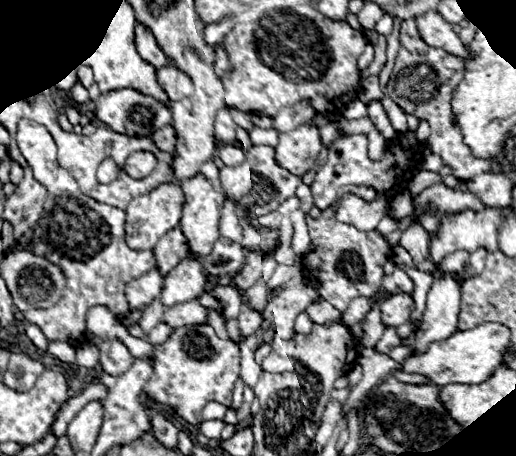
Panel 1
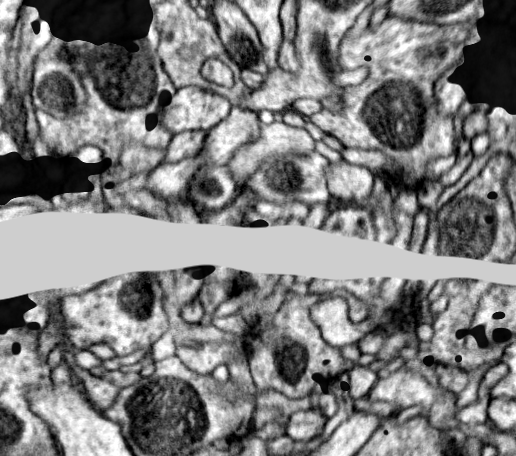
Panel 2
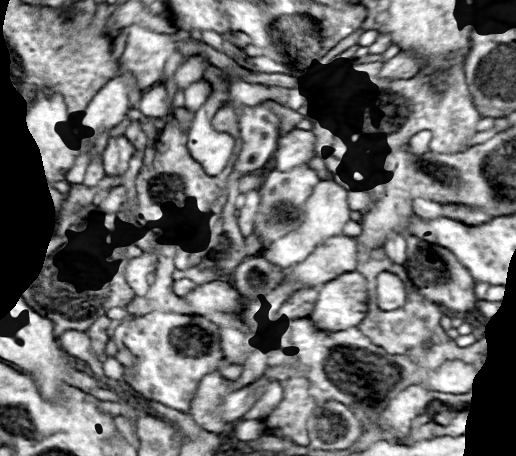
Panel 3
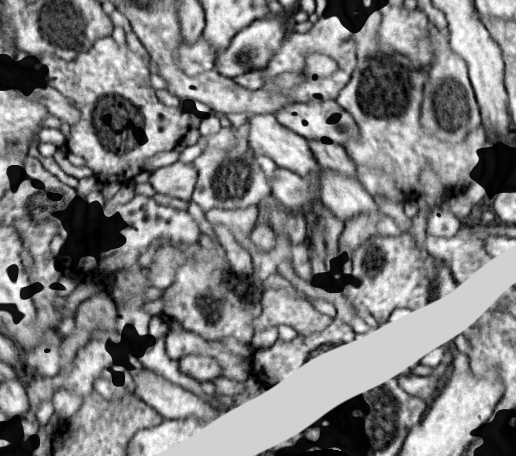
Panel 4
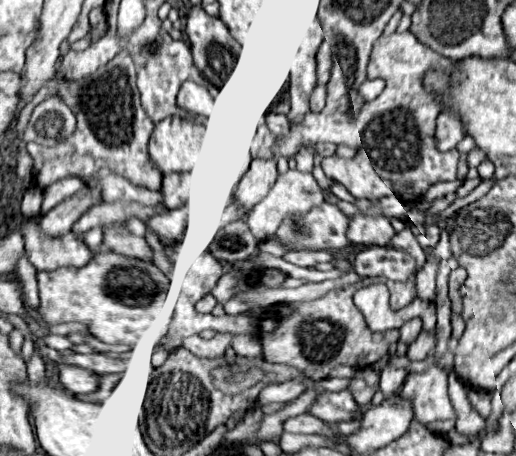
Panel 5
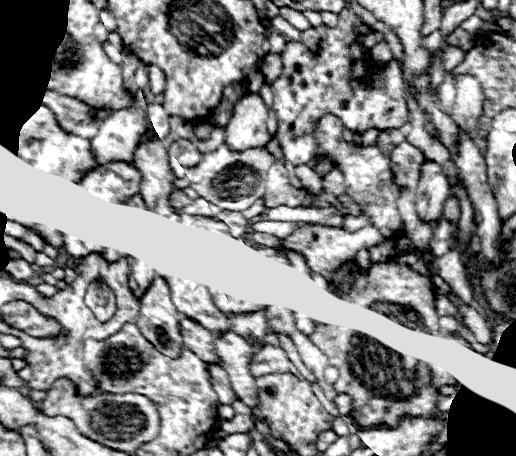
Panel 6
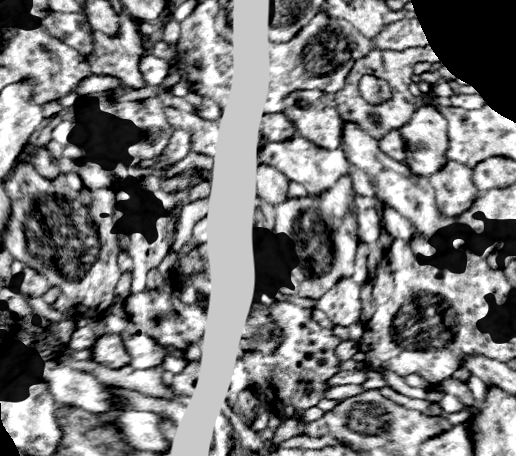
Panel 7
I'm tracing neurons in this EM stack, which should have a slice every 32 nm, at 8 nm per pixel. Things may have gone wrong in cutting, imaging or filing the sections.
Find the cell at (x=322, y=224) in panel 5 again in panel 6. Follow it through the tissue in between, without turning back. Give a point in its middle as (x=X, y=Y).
(x=233, y=182)

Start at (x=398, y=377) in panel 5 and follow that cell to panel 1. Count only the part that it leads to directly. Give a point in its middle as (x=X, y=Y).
(x=416, y=241)

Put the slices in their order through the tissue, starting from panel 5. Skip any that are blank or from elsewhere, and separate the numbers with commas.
5, 3, 2, 1, 4, 7, 6

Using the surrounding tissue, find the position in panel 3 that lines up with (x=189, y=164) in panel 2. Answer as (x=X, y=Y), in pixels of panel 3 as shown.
(x=275, y=299)

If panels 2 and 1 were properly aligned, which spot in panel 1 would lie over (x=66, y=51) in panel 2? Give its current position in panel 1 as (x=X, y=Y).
(x=19, y=244)

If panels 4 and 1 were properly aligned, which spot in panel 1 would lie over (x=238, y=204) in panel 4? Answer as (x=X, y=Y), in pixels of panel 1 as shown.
(x=269, y=209)

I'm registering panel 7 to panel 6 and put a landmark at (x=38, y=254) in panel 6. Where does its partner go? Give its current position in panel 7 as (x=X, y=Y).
(x=448, y=92)

